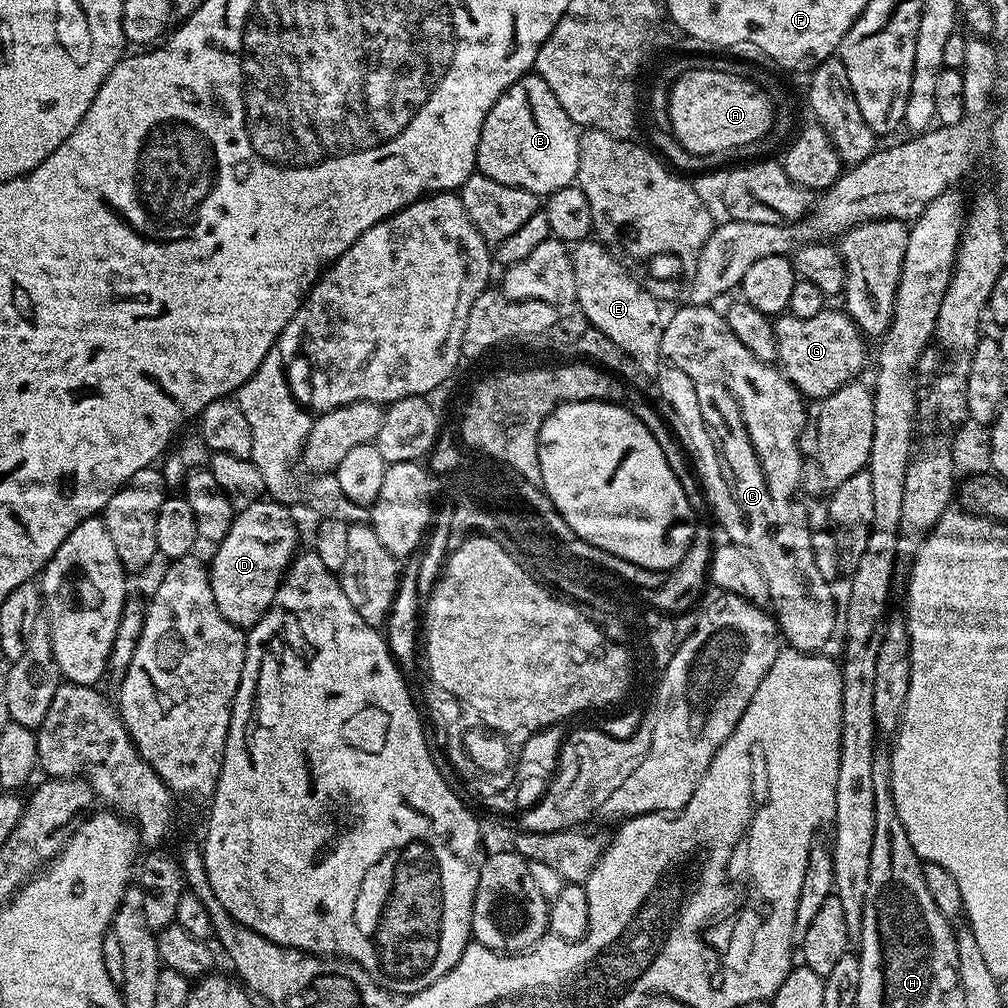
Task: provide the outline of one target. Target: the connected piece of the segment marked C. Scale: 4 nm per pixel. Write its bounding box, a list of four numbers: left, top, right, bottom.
[654,302,838,653]

